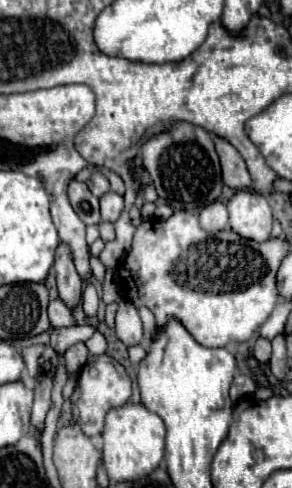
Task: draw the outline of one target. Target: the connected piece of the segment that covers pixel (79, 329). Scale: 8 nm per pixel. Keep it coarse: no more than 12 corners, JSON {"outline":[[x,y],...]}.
{"outline":[[96,326],[54,328],[50,346],[62,356],[72,344],[88,340]]}

